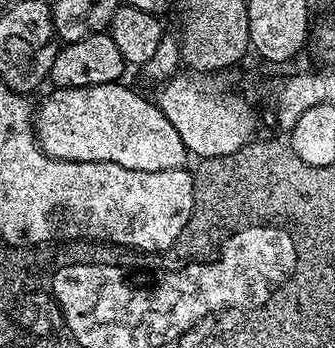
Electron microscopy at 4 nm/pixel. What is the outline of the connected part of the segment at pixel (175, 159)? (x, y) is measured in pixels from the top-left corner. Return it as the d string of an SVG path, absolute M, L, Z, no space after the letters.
M126 83L106 84L105 86L85 86L84 88L55 88L52 96L44 98L33 112L33 123L35 126L35 138L39 141L46 156L53 157L54 160L72 160L73 162L113 162L117 166L125 166L129 170L173 170L184 167L189 160L187 147L181 142L181 134L173 130L173 122L165 118L165 114L159 109L159 105L147 100L143 96L138 96L131 88L126 88Z

